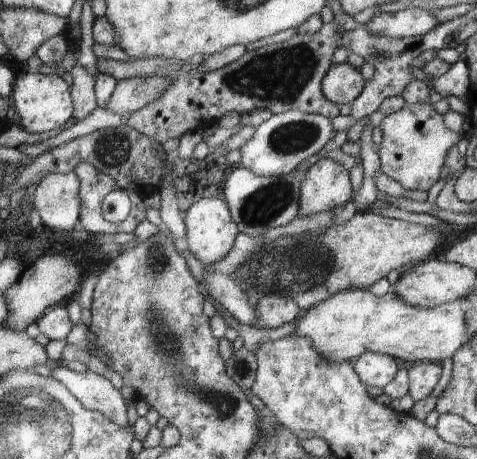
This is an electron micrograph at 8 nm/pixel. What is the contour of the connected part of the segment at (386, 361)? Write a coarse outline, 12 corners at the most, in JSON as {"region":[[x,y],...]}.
{"region":[[364,353],[352,365],[359,378],[384,388],[399,372],[395,358]]}

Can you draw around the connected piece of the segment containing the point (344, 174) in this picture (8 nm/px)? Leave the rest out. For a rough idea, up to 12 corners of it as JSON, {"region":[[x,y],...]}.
{"region":[[317,161],[301,181],[300,217],[352,200],[348,170]]}

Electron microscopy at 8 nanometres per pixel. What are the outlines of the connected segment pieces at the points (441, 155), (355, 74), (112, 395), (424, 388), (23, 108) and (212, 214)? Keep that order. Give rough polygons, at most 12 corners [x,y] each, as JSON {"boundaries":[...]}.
{"boundaries":[[[431,103],[381,122],[381,171],[408,190],[430,190],[450,146]],[[349,63],[334,64],[322,80],[326,97],[351,103],[364,86]],[[57,367],[85,408],[128,424],[126,400],[107,378],[90,370]],[[415,361],[409,369],[410,398],[424,400],[442,376],[440,364]],[[60,75],[16,78],[17,123],[52,132],[72,114],[71,88]],[[221,196],[185,210],[189,251],[204,265],[232,250],[239,226]]]}

